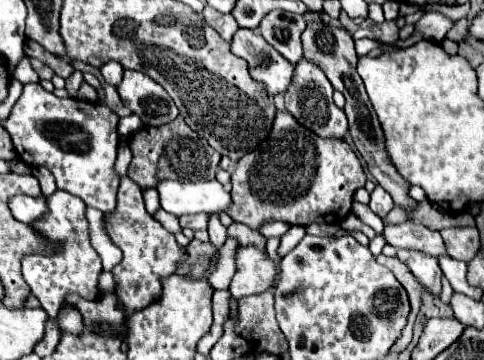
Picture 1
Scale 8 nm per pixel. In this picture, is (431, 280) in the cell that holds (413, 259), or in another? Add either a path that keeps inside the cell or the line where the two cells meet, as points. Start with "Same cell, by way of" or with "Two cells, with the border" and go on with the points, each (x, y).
Same cell, by way of (425, 269)

